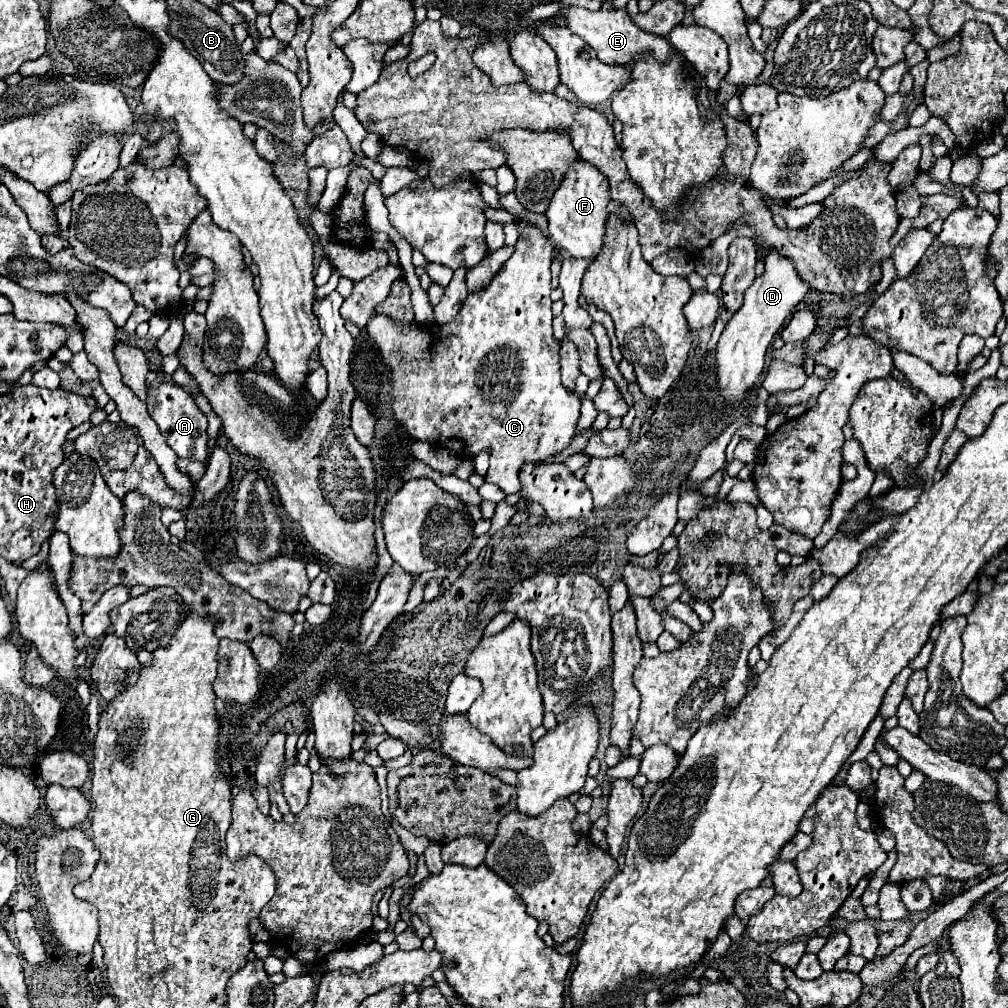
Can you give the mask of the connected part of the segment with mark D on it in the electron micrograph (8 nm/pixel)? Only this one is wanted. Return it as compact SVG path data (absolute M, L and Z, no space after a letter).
M772 249L764 257L764 267L766 267L764 273L758 275L754 283L746 289L742 307L726 323L720 341L716 345L716 369L718 369L722 399L726 405L732 407L738 405L748 393L748 389L754 387L754 383L762 373L768 345L772 343L774 335L780 331L792 309L810 291L810 285L798 275L794 263L776 249Z

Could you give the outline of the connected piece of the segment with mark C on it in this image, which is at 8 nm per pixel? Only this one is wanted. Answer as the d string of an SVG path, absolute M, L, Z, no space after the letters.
M516 219L514 223L520 237L512 257L486 289L468 293L464 309L460 309L456 319L446 325L432 323L422 327L418 321L402 323L386 315L374 315L366 325L390 369L396 419L418 441L448 447L458 457L476 457L482 449L490 449L485 481L498 485L506 493L518 493L518 471L524 461L548 461L568 449L576 437L580 419L580 397L570 393L560 381L560 343L554 339L552 331L552 241L538 225L526 219Z

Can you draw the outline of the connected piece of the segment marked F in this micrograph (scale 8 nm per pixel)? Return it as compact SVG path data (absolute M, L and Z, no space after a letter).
M576 161L572 169L566 173L564 183L554 193L550 207L546 211L550 239L570 257L594 259L604 249L604 235L608 223L608 203L610 203L610 187L608 179L594 167L584 161Z

